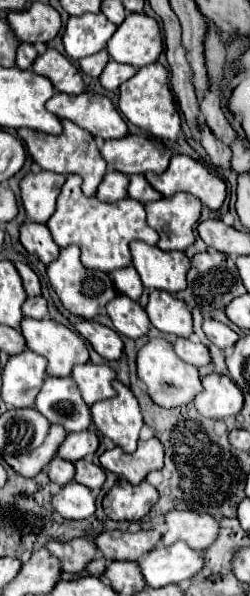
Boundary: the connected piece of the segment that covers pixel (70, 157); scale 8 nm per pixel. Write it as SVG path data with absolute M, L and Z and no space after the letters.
M70 120L62 122L62 126L64 126L64 132L60 136L42 134L42 132L34 132L34 130L28 130L28 128L20 128L18 136L26 144L32 160L42 170L50 170L50 172L56 172L56 174L78 174L78 176L82 176L82 180L84 180L82 192L86 196L94 196L98 184L102 182L102 178L106 174L106 162L102 160L102 156L98 152L98 146L94 142L94 136L90 132L78 128Z

